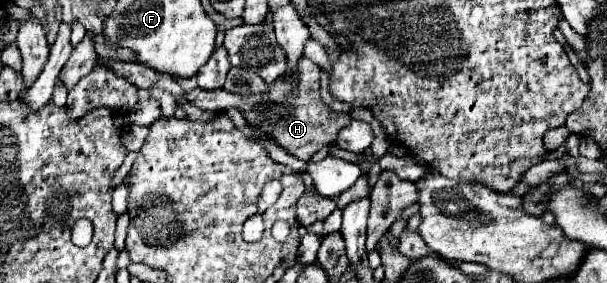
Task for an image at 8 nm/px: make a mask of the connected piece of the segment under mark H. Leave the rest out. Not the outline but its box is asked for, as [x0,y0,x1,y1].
[186,58,352,160]

